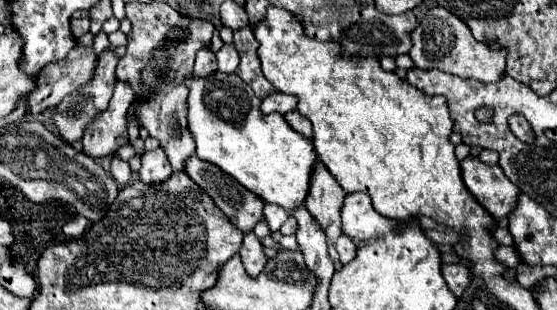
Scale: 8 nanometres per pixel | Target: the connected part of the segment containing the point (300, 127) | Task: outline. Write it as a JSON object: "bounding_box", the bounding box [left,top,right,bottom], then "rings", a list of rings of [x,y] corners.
{"bounding_box":[285,111,313,139],"rings":[[[289,111],[289,113],[285,113],[285,119],[287,119],[287,123],[289,123],[297,133],[301,133],[303,137],[309,137],[309,139],[313,137],[309,119],[305,119],[301,113],[297,113],[297,111]]]}

